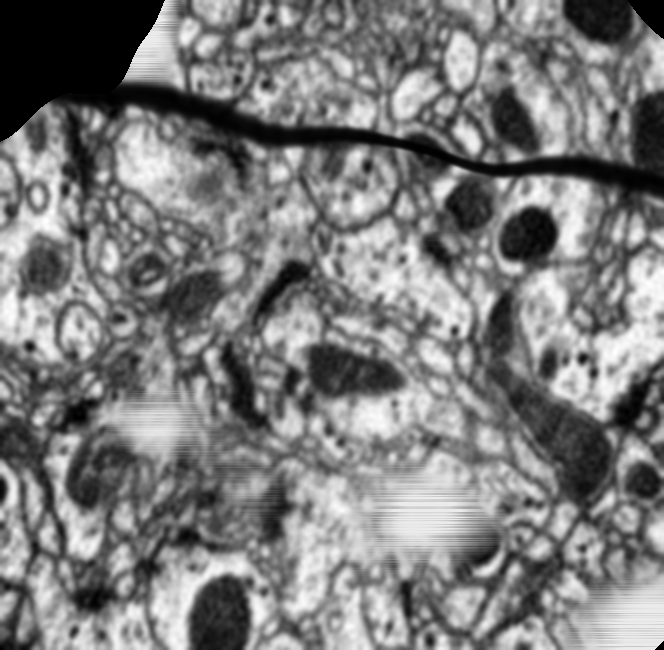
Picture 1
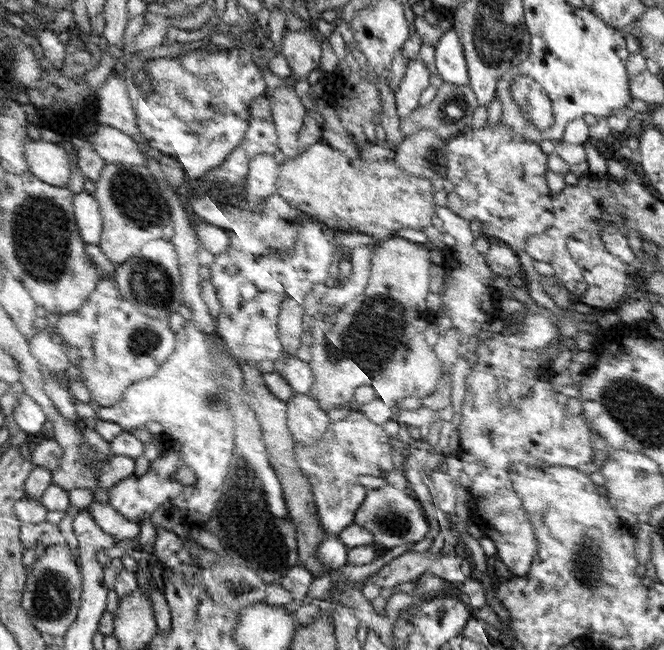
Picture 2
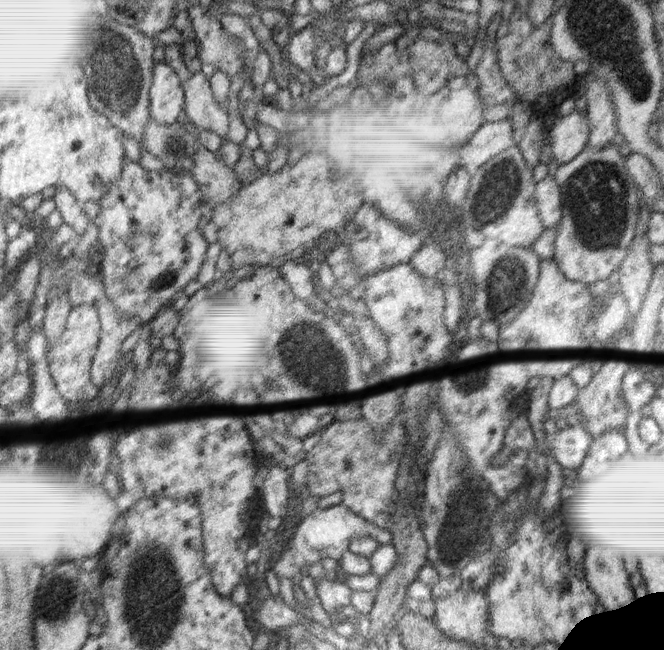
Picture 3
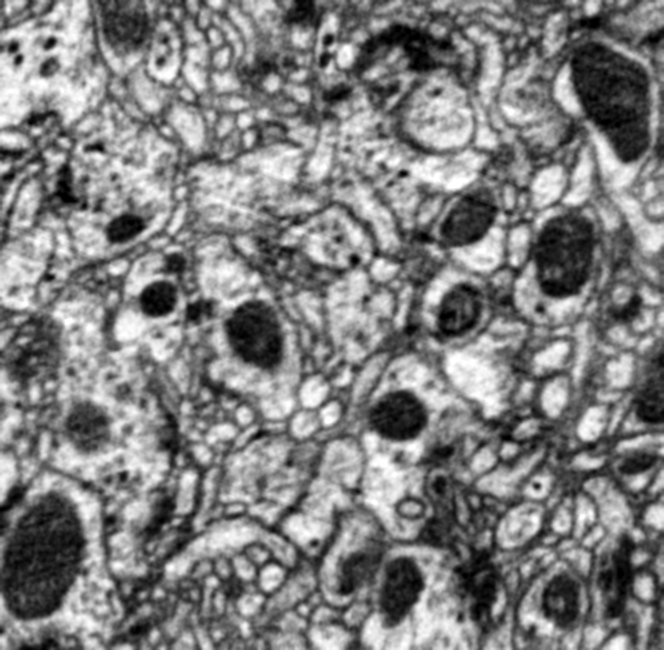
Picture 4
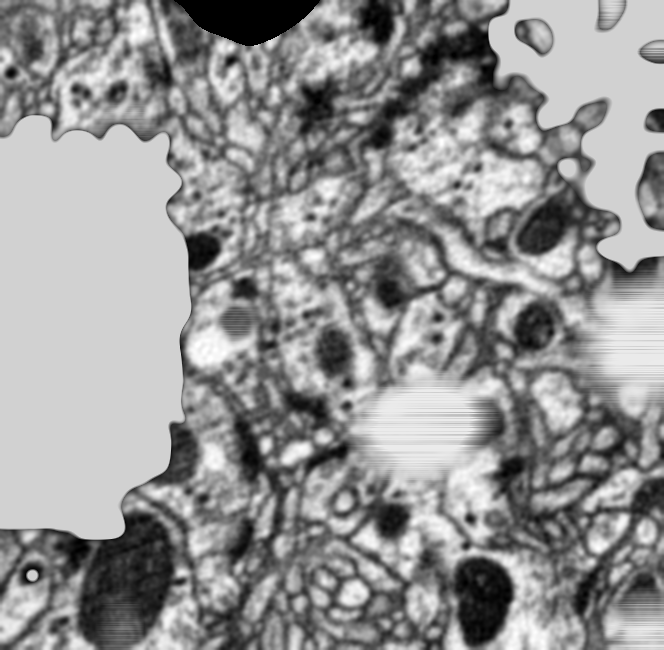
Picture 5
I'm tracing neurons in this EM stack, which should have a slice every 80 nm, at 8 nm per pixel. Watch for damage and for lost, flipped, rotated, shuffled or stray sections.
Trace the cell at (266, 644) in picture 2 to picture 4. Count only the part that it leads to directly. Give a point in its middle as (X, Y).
(334, 641)

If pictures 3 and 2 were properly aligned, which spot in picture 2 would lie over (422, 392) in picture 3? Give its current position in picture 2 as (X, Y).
(263, 408)

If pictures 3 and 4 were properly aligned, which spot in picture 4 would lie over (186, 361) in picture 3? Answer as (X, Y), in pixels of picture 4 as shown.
(132, 306)

